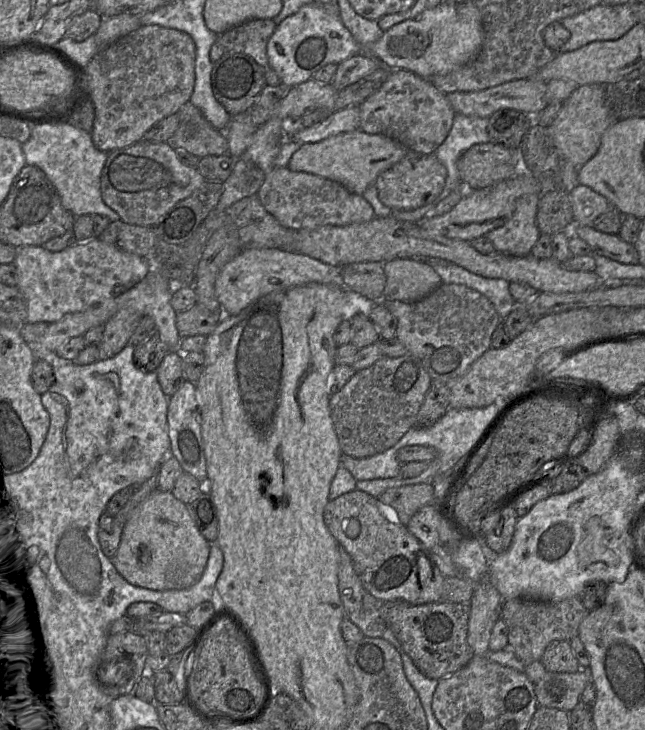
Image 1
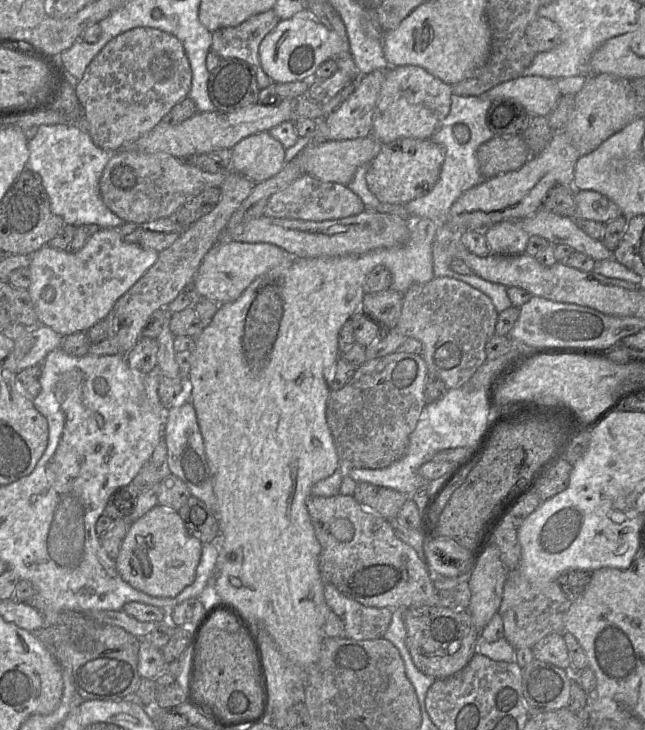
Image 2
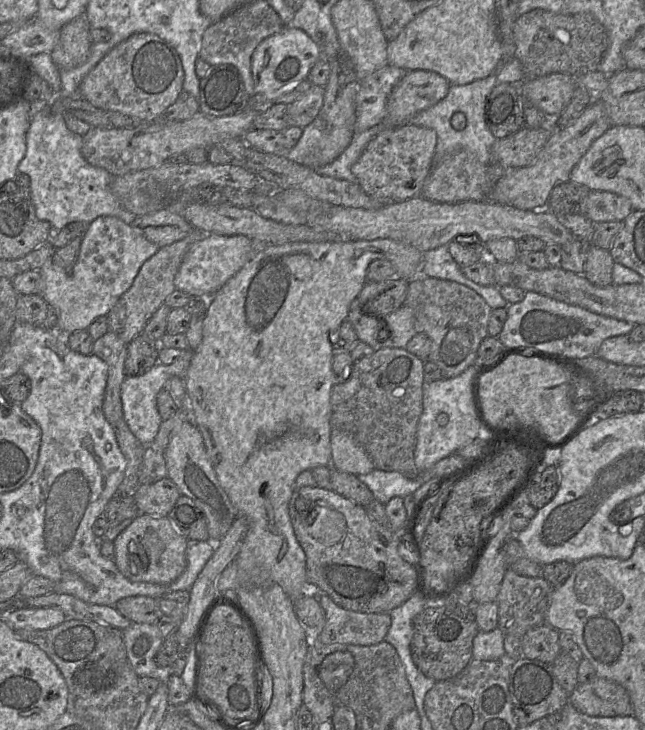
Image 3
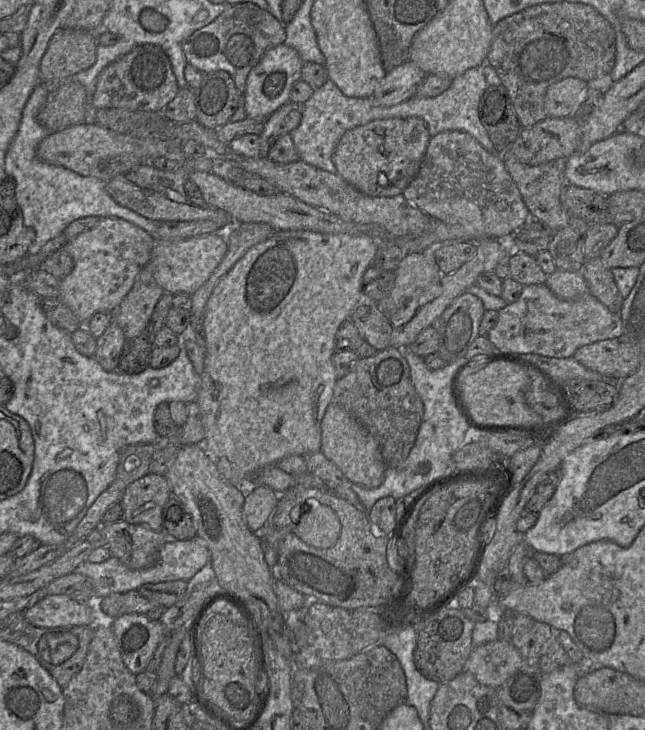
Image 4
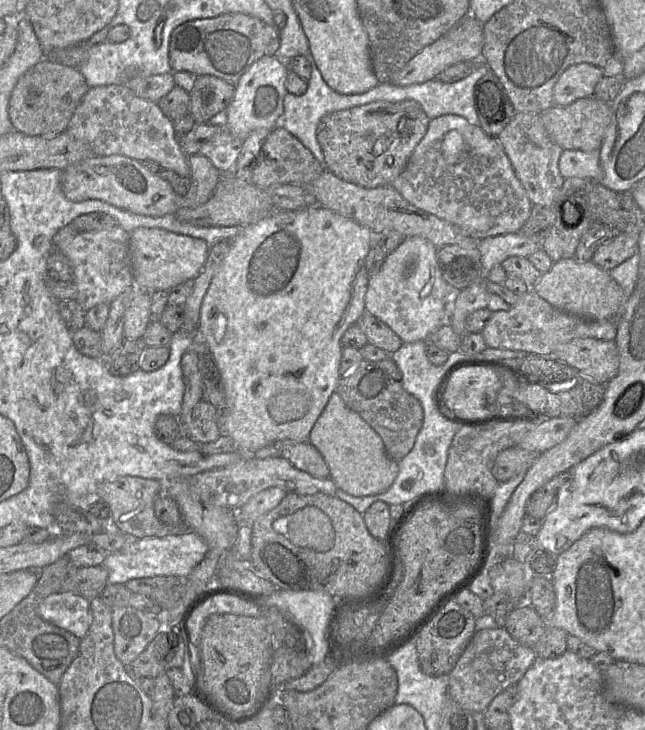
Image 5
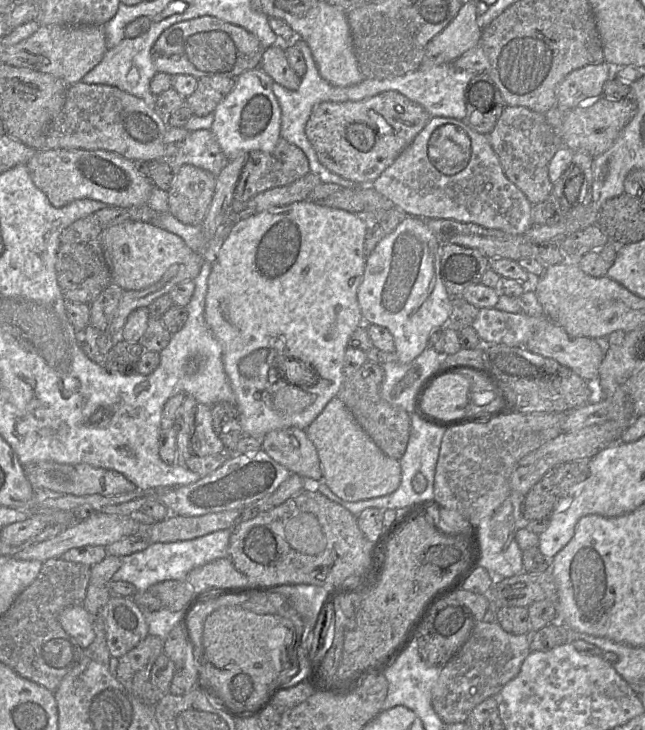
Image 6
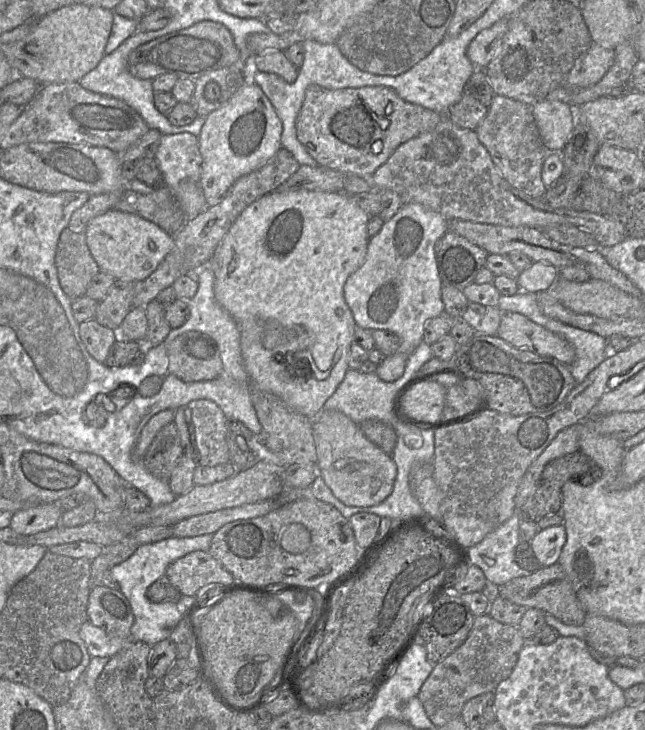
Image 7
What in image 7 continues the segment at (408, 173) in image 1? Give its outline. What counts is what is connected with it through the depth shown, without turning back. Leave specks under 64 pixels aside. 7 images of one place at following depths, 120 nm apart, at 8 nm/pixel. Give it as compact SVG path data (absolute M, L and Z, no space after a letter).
M311 84L305 89L295 129L298 141L318 165L342 174L371 177L401 144L432 131L441 117L437 112L404 101L390 88L330 90Z

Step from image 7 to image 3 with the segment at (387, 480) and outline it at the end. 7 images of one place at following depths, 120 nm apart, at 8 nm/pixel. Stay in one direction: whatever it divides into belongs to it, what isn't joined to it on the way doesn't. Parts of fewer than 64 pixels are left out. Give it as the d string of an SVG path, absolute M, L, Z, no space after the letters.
M333 428L330 443L332 468L356 476L368 474L375 469L366 451L347 433Z

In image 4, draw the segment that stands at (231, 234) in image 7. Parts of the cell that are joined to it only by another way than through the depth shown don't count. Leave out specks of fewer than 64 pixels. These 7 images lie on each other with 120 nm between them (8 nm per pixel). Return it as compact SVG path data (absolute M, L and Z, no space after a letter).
M276 230L267 240L252 246L218 282L211 293L202 319L202 334L206 346L204 371L197 397L201 420L206 430L203 449L216 464L218 471L235 487L259 469L275 465L291 455L306 456L321 451L321 423L331 402L338 377L333 363L336 352L335 337L340 326L350 318L352 311L365 301L362 278L373 264L378 241L367 234L328 234L308 230Z

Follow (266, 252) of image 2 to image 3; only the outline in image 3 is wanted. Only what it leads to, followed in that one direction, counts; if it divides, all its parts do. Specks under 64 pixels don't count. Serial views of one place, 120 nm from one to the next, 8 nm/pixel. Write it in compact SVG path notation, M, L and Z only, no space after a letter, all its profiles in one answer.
M205 234L186 252L174 279L175 288L191 298L209 298L251 259L251 252L252 241L246 236Z

